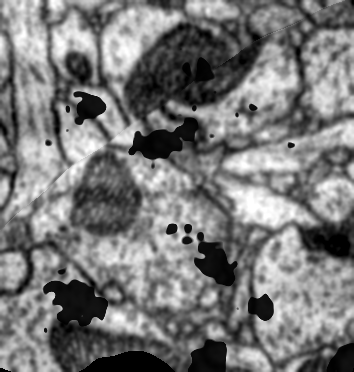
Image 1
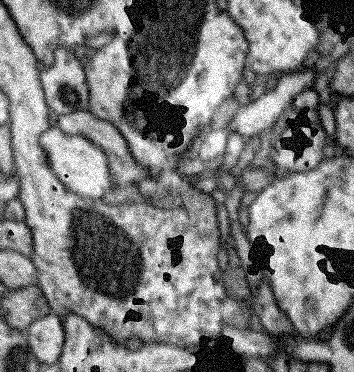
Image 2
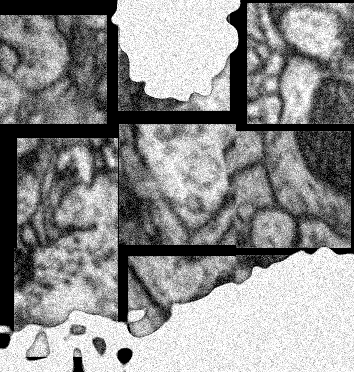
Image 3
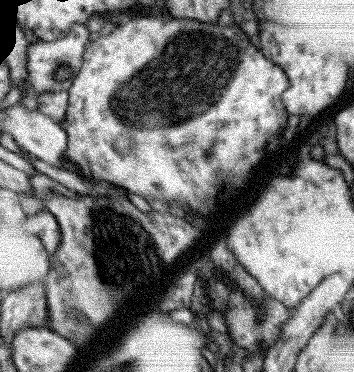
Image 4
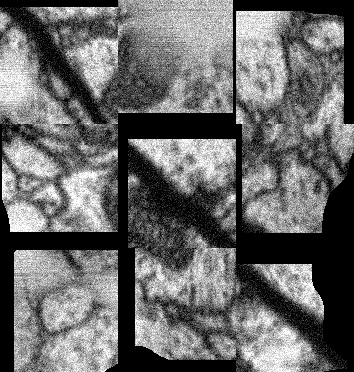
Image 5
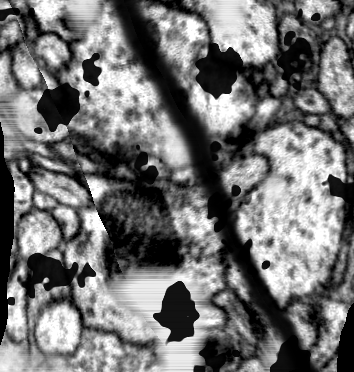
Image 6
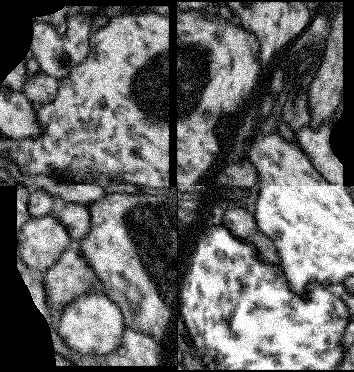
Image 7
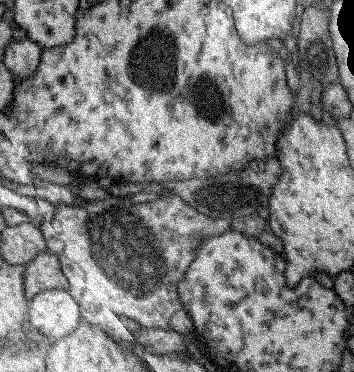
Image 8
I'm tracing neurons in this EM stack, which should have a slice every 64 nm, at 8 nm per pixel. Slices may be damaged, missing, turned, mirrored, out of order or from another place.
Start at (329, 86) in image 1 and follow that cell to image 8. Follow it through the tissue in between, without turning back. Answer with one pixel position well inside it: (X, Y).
(263, 6)

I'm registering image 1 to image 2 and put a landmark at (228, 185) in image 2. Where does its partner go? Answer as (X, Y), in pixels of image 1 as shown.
(251, 209)

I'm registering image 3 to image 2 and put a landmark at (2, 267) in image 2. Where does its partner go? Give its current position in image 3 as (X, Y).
(236, 146)

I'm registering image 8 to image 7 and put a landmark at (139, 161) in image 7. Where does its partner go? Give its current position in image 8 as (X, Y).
(127, 142)

